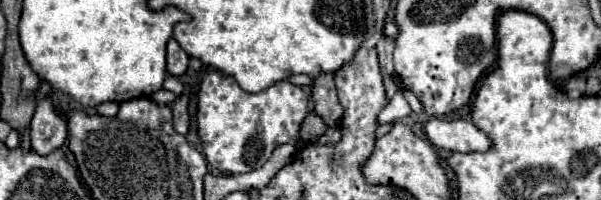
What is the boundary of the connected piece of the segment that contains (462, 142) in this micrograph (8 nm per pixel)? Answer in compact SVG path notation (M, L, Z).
M433 118L423 124L425 136L437 148L451 152L485 152L493 148L493 140L477 130L471 120L439 120Z

